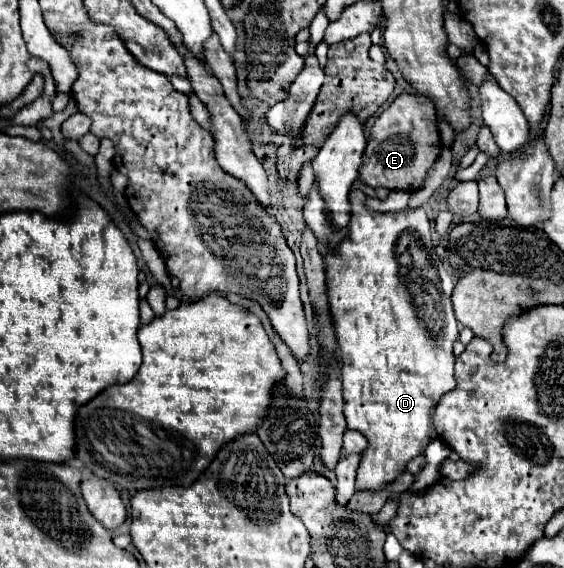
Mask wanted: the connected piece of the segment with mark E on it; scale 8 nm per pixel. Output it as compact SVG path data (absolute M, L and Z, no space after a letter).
M399 95L373 123L359 175L371 187L417 191L441 153L441 137L433 103L419 95Z

